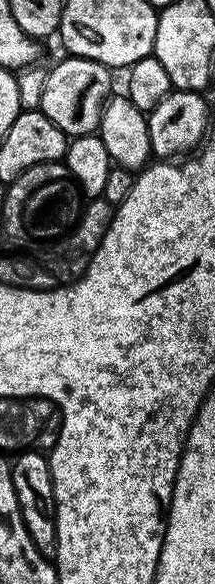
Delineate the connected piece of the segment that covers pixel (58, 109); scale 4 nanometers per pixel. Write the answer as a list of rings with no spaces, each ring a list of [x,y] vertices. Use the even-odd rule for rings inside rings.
[[[67,56],[64,59],[64,62],[50,67],[38,109],[49,116],[49,120],[53,120],[53,124],[57,124],[57,128],[61,128],[68,136],[94,134],[99,128],[103,106],[112,93],[112,71],[88,58]]]

